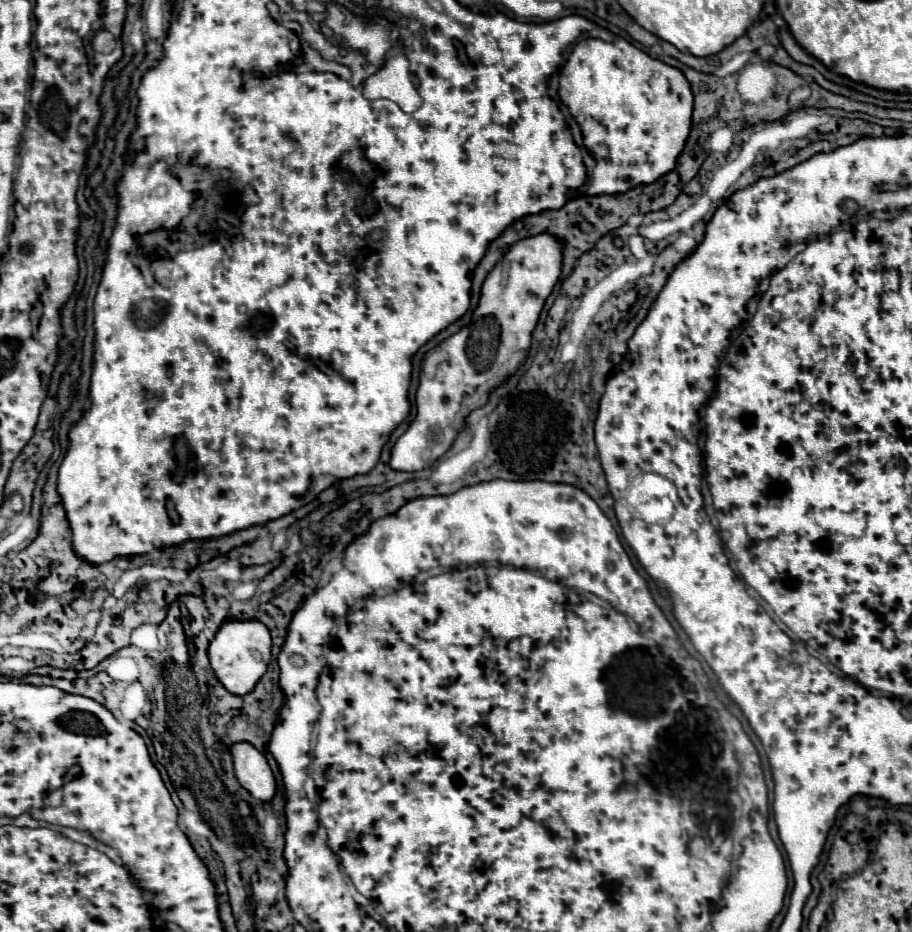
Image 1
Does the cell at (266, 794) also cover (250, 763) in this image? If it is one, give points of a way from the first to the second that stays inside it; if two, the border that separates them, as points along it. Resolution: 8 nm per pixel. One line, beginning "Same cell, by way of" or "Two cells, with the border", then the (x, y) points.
Same cell, by way of (262, 779)

